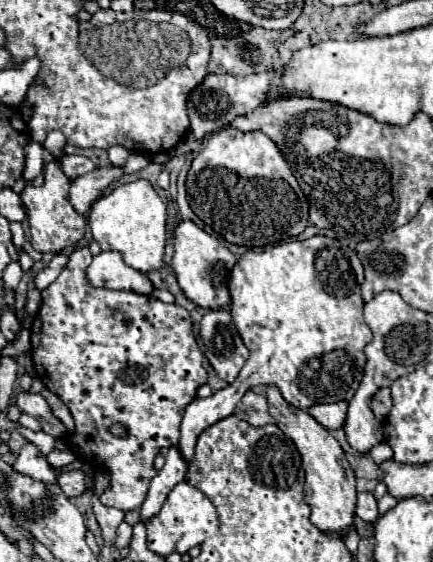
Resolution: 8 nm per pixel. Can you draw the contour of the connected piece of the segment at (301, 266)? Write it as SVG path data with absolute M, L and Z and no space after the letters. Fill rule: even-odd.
M312 236L308 240L292 238L290 242L282 242L276 246L250 248L240 256L236 266L232 268L228 284L232 298L230 312L236 330L244 340L244 346L250 350L250 358L246 360L238 378L224 390L208 398L194 398L188 404L182 418L182 436L178 442L188 462L192 460L196 438L208 426L234 414L236 404L254 386L276 386L282 392L284 400L300 410L308 410L314 404L350 400L354 396L366 366L364 346L372 340L372 332L362 318L362 280L364 270L356 252L350 250L346 242L328 236Z

